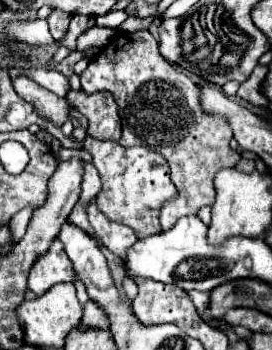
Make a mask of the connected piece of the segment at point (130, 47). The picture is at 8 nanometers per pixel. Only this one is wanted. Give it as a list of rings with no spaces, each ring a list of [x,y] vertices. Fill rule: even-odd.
[[[150,30],[116,34],[114,40],[108,46],[104,46],[96,58],[90,60],[88,68],[80,74],[80,80],[82,80],[82,88],[86,88],[86,92],[90,94],[98,90],[108,90],[114,94],[120,108],[120,118],[122,118],[122,138],[118,140],[122,146],[154,148],[158,154],[166,158],[170,166],[170,176],[178,188],[178,198],[172,202],[166,202],[160,212],[160,224],[164,232],[170,230],[178,222],[178,218],[196,214],[206,204],[208,206],[214,204],[212,180],[216,172],[220,172],[222,168],[232,168],[240,160],[240,152],[230,148],[232,130],[224,120],[210,118],[202,112],[200,100],[198,100],[198,94],[200,94],[198,86],[182,70],[178,70],[176,64],[166,62],[166,58],[158,50],[158,40],[152,36]]]

